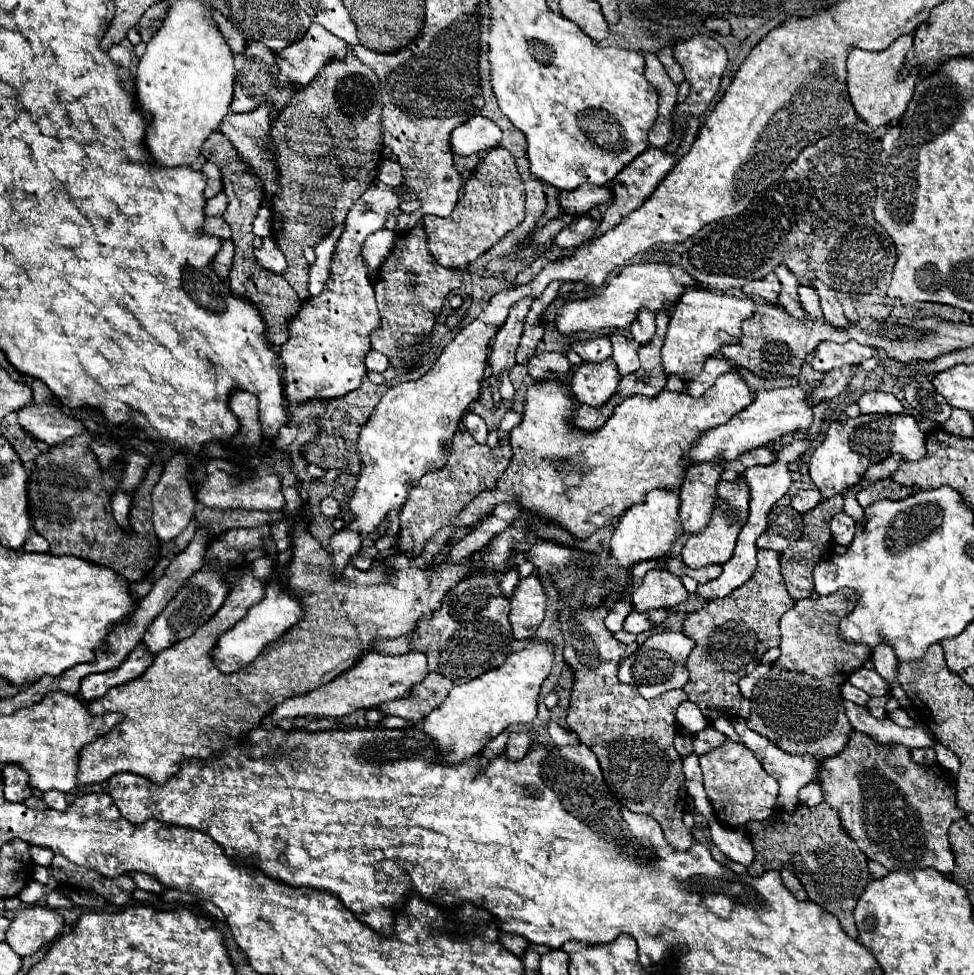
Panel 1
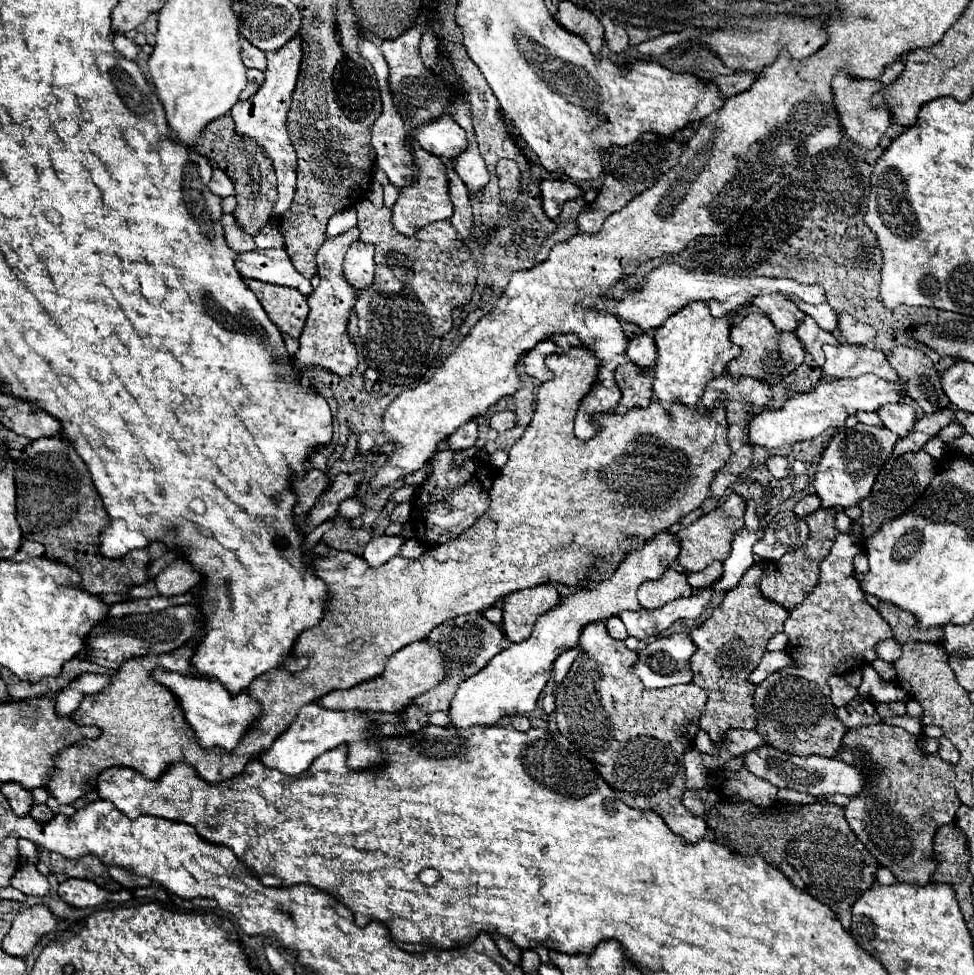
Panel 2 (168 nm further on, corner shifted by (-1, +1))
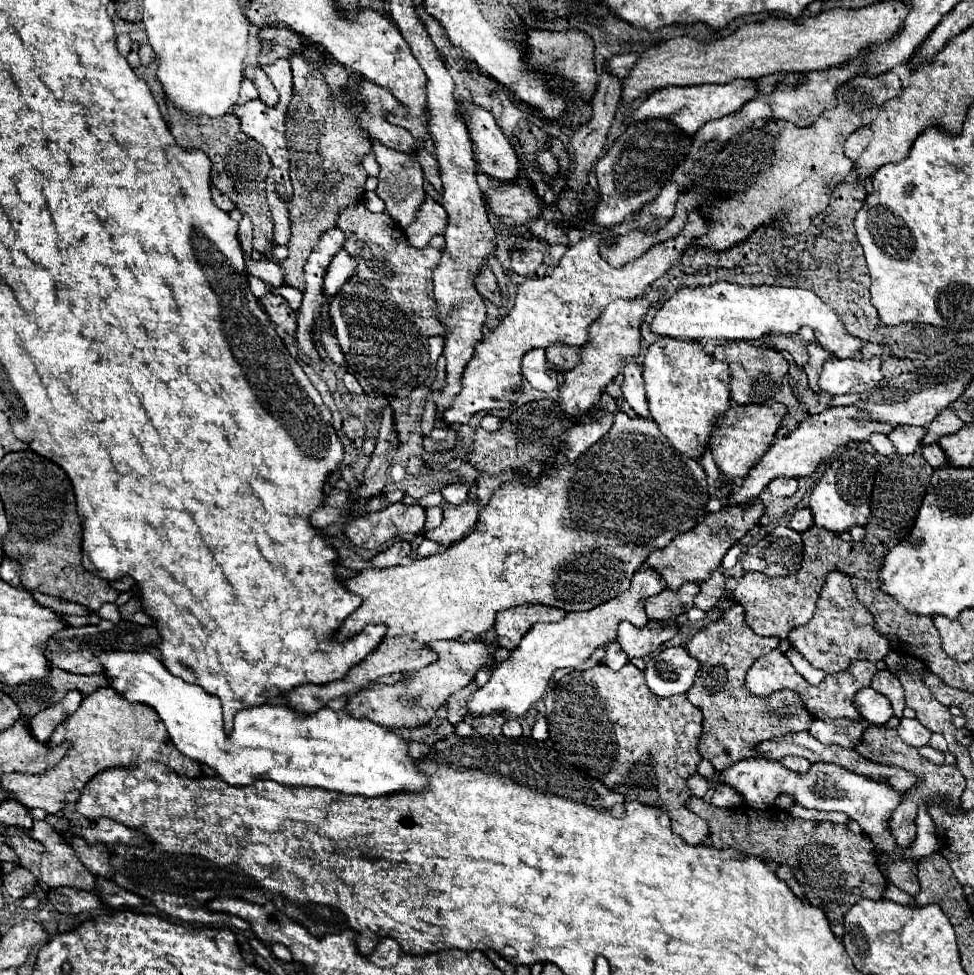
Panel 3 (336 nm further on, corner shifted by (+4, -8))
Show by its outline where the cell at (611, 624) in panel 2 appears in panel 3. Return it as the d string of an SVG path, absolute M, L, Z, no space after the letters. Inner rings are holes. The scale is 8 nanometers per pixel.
M610 641L610 645L604 647L606 651L606 665L614 671L618 671L624 663L628 663L628 657L626 653L622 653L622 647L616 643L616 641Z

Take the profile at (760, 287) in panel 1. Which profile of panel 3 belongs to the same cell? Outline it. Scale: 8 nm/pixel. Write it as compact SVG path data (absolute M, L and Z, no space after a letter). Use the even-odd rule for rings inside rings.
M800 329L794 333L794 337L766 337L778 351L788 351L796 365L804 367L808 363L808 353L806 353L806 343L814 341L812 329Z

